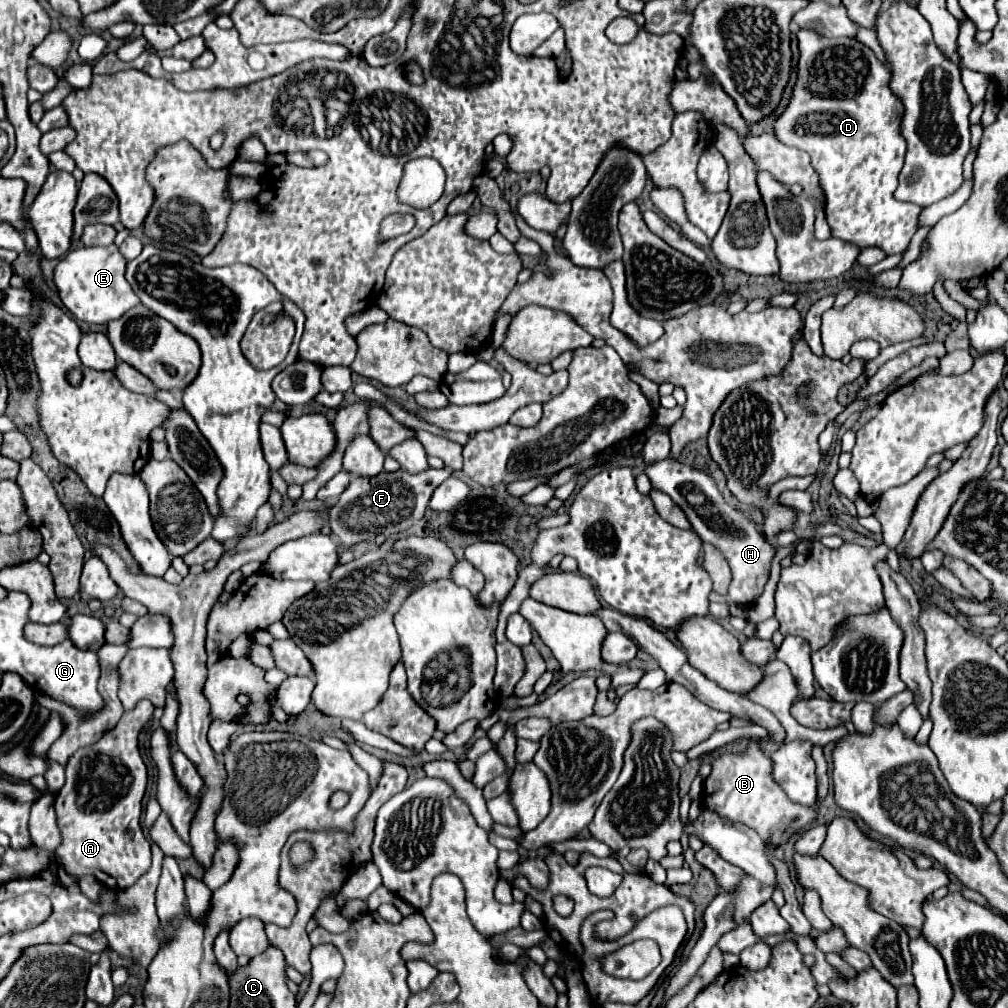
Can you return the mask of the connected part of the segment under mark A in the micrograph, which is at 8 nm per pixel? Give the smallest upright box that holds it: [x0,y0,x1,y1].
[53,701,153,889]

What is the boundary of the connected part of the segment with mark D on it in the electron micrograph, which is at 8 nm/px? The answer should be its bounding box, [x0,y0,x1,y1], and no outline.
[775,29,921,255]

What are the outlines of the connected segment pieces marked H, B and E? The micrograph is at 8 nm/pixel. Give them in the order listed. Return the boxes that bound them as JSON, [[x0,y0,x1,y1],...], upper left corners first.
[[645,461,777,605],[703,739,817,847],[53,245,141,323]]

